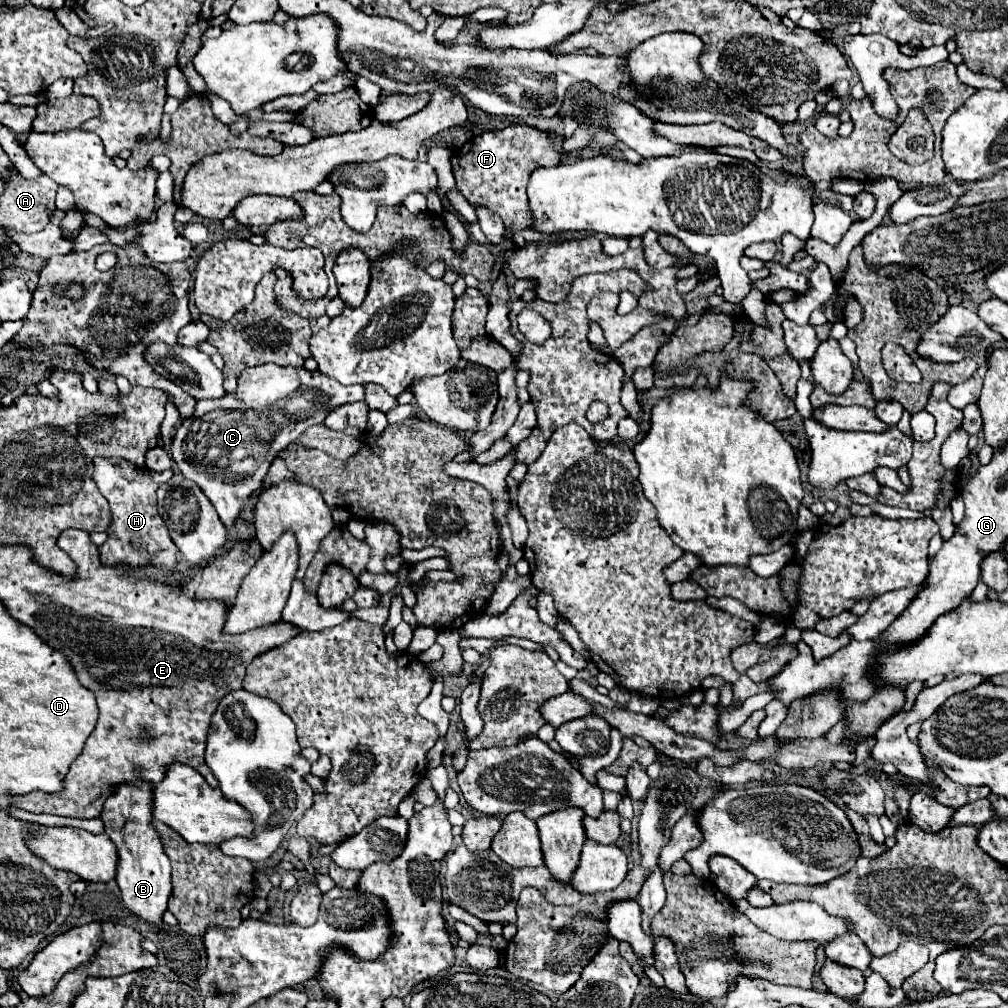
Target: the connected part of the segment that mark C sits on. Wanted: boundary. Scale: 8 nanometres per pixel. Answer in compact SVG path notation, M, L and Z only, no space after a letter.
M262 364L254 368L246 368L238 378L238 390L232 394L224 394L222 398L214 400L198 400L194 414L180 422L176 434L172 438L172 458L182 474L196 482L208 500L214 504L220 520L226 528L234 526L234 520L250 502L252 494L262 490L262 480L278 456L278 452L286 450L306 428L322 424L326 414L346 402L362 400L364 388L358 384L342 386L334 378L324 376L322 372L314 370L308 372L306 368L282 368L276 364Z

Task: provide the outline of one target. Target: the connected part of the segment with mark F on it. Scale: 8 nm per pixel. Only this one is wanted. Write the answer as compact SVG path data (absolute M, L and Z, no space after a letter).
M518 118L506 128L486 130L474 136L470 142L452 152L452 172L456 178L456 188L474 202L490 206L506 226L506 230L530 230L534 228L534 216L528 208L526 184L530 174L538 166L556 166L560 152L554 148L554 142L548 132L540 130L534 118Z

